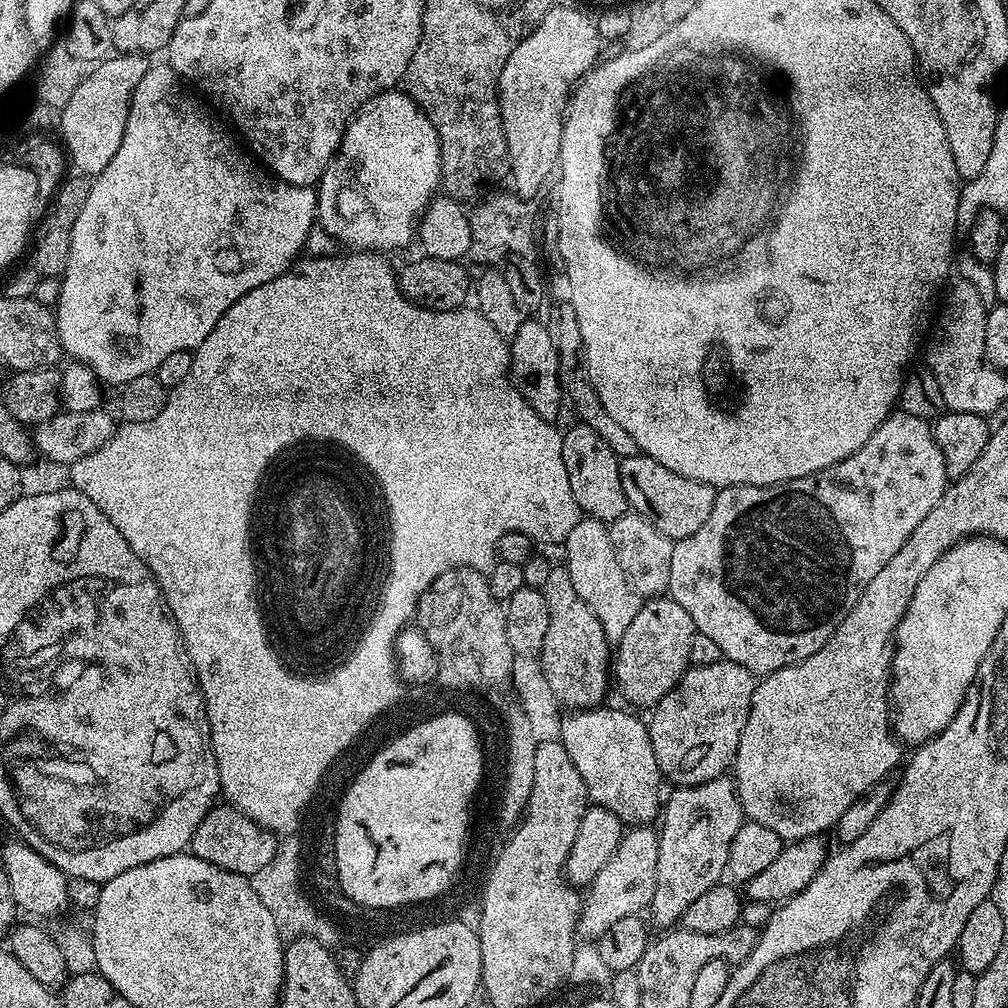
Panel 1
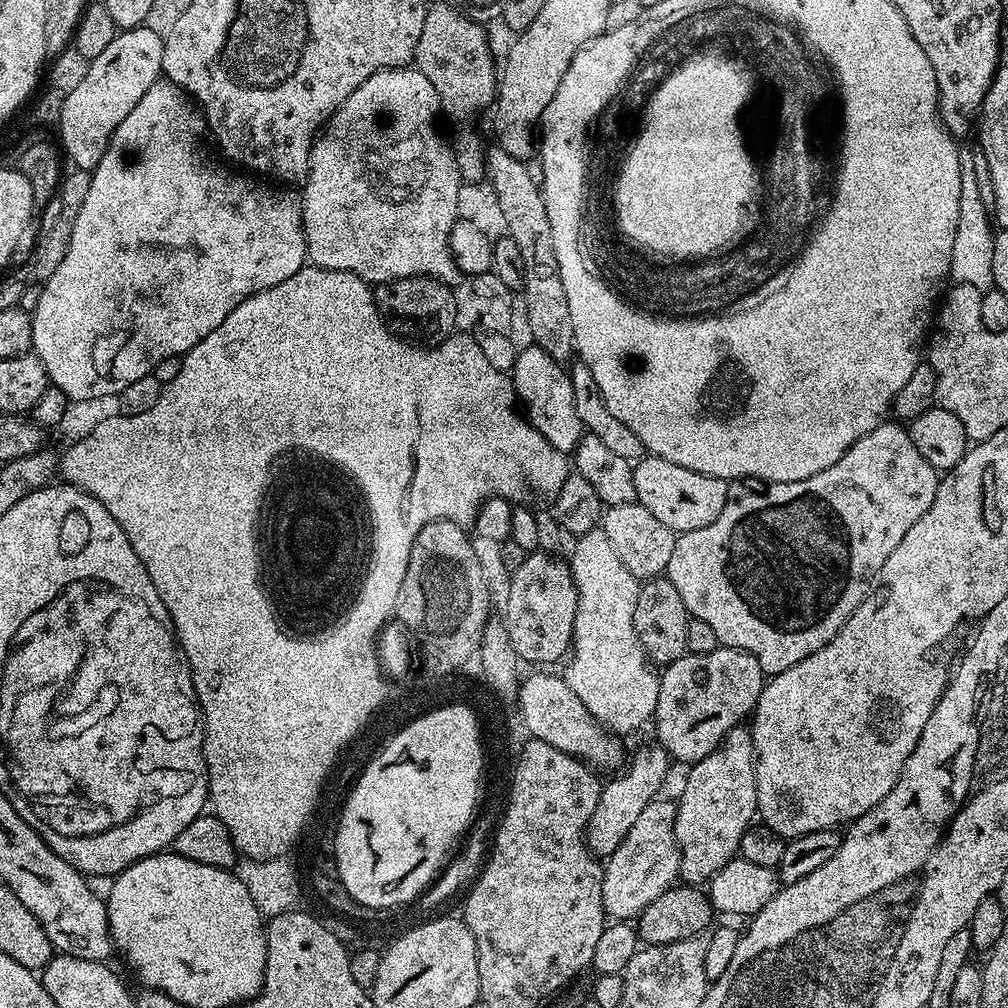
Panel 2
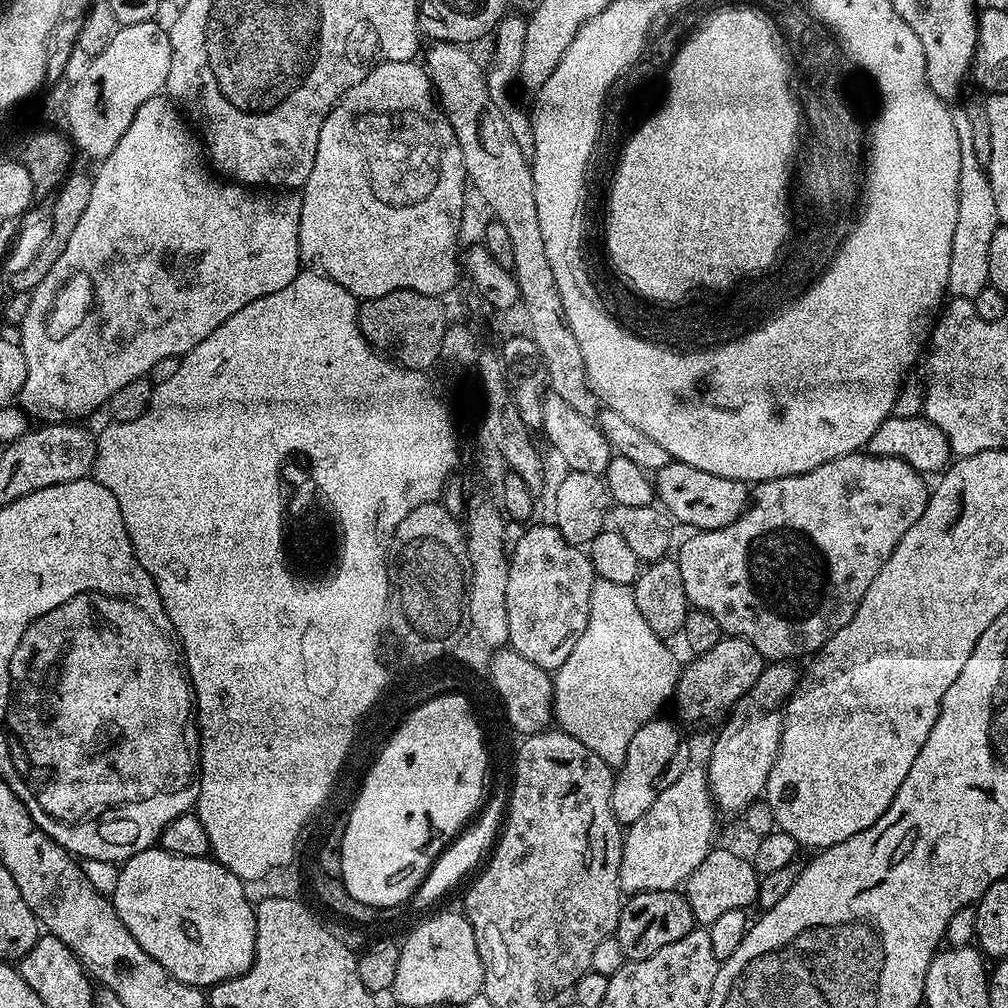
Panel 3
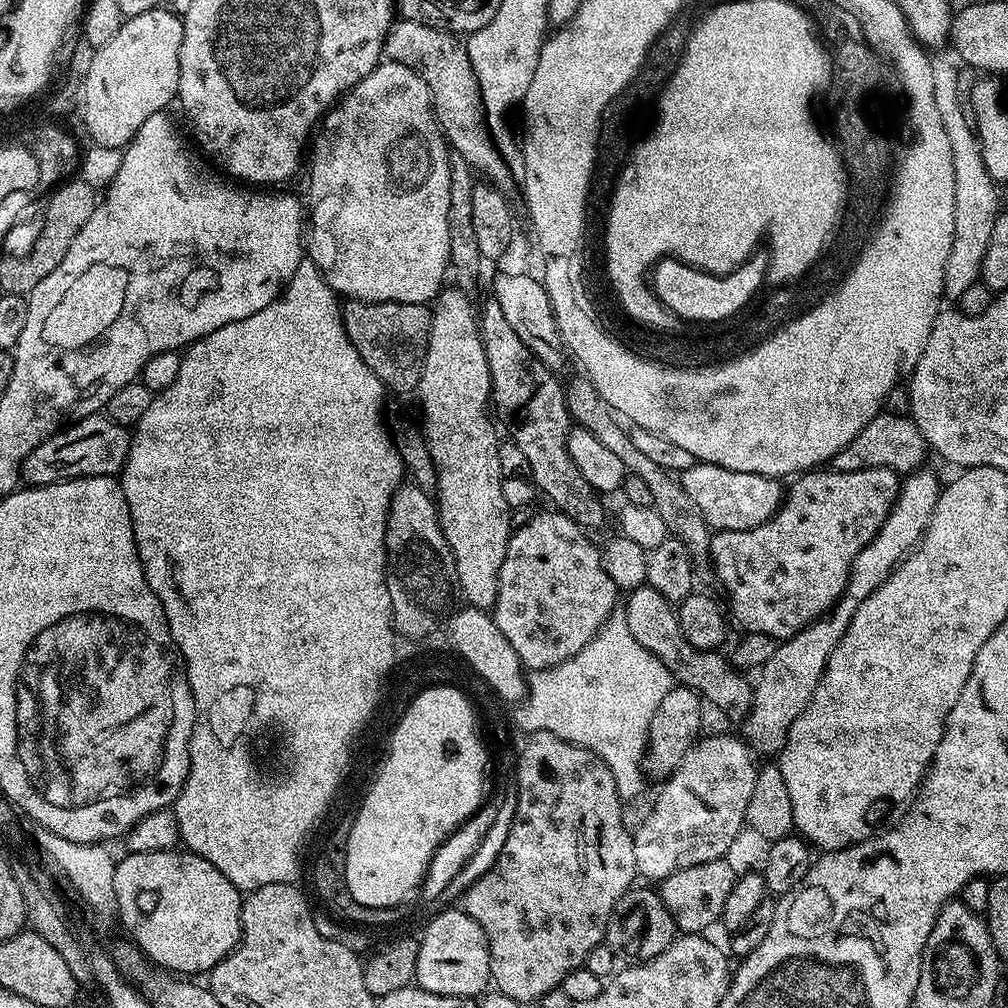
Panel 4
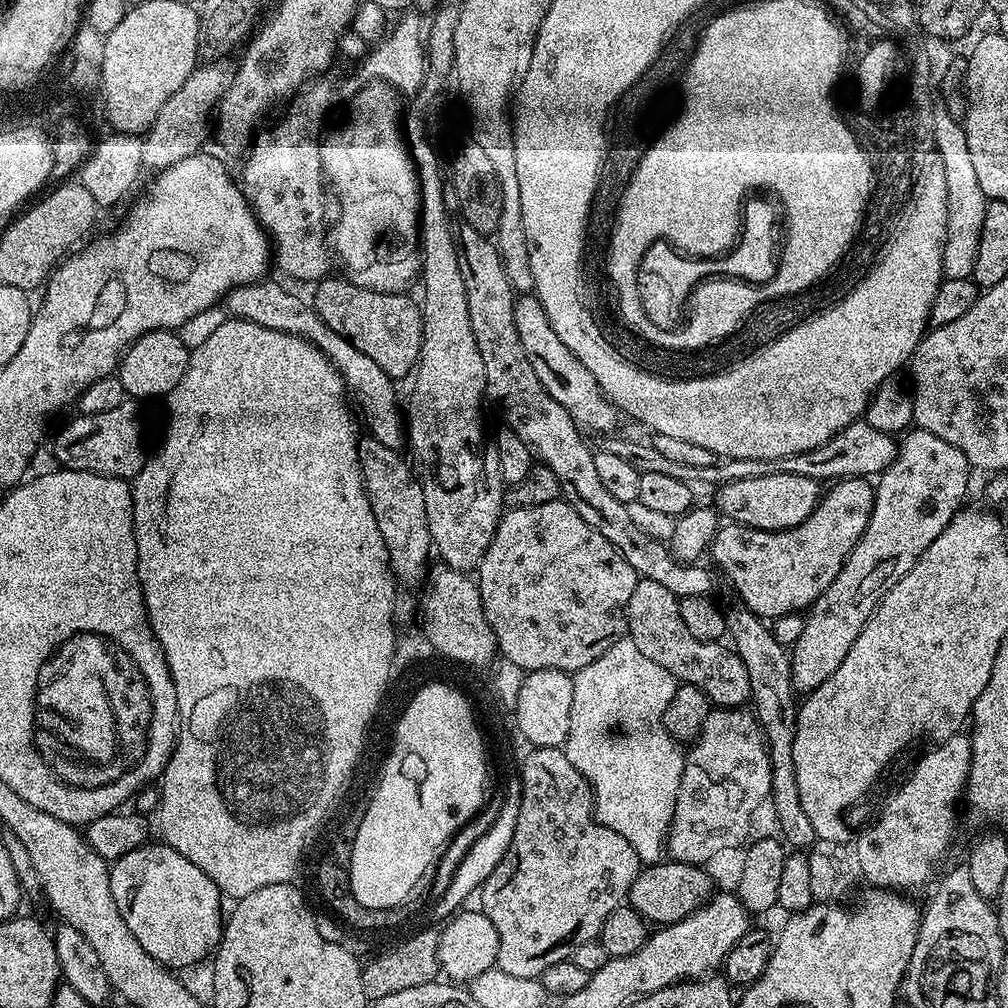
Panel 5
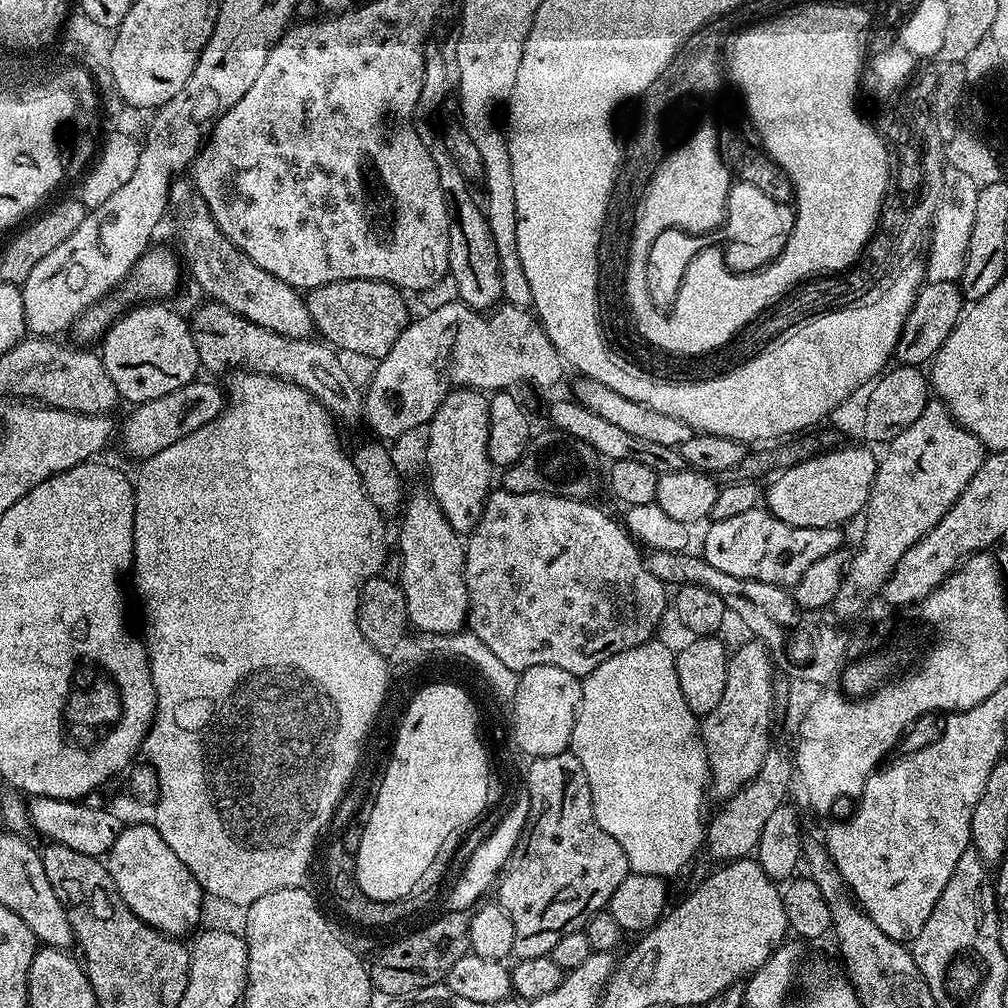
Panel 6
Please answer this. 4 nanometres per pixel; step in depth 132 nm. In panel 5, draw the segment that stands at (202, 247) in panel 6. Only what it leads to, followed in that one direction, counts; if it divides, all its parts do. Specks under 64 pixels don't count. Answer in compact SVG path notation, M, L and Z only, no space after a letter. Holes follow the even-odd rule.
M271 280L256 281L243 284L242 287L232 288L226 297L226 305L233 317L241 320L250 320L256 325L266 326L267 329L289 333L292 336L301 337L310 341L333 366L340 372L344 380L345 389L352 395L353 401L366 421L373 420L375 414L379 414L384 422L394 422L398 418L398 406L396 404L396 384L389 375L382 370L374 359L367 357L358 350L340 332L331 330L312 306Z

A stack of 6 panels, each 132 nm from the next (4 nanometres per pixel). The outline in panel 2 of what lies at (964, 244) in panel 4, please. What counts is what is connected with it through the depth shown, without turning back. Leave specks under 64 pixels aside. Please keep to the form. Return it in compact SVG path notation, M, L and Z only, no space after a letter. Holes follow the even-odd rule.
M961 151L958 158L962 194L958 198L958 230L954 230L954 250L950 250L950 276L955 283L974 286L974 290L983 294L994 289L994 273L990 271L990 254L994 251L994 220L990 210L982 206L978 191L978 156L973 152Z

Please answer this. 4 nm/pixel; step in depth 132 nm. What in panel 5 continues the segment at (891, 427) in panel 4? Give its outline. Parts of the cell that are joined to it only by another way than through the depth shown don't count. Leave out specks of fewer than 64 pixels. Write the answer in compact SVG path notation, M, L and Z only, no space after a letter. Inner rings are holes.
M861 418L850 426L838 430L838 434L834 434L829 440L822 442L822 446L814 446L814 450L809 452L790 454L786 458L778 458L777 460L755 460L754 458L721 459L714 466L695 468L694 466L682 466L679 462L670 461L658 450L654 450L651 443L648 442L639 444L636 440L612 440L609 444L606 444L606 448L607 451L618 454L618 458L626 458L626 462L630 462L630 466L634 466L639 473L670 474L670 478L678 478L685 482L697 480L700 484L719 486L726 482L734 482L742 478L758 478L759 476L774 474L775 472L802 474L802 478L814 478L821 482L849 480L852 476L876 478L879 477L881 472L888 469L890 462L894 462L898 444L894 439L893 433L878 430Z

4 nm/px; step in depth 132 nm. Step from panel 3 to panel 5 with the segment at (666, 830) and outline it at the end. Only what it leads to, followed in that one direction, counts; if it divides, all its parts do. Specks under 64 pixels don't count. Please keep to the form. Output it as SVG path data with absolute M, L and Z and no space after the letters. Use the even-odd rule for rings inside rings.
M744 706L713 707L705 718L704 725L700 727L699 736L687 749L684 757L682 782L678 786L674 818L668 827L667 855L673 861L682 864L704 866L707 865L707 860L714 859L719 852L724 852L727 848L738 847L739 849L749 839L748 831L752 828L752 815L763 804L765 807L771 795L772 767L768 749L764 743L764 730L756 721L755 715Z

